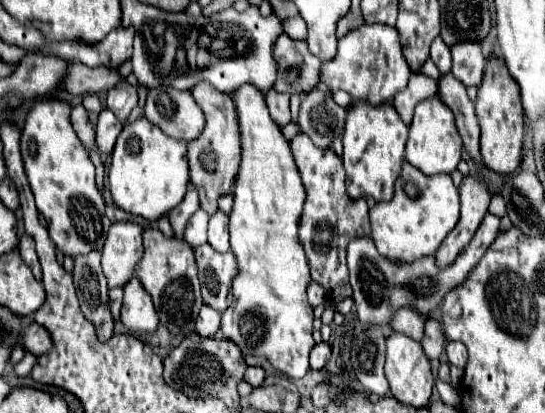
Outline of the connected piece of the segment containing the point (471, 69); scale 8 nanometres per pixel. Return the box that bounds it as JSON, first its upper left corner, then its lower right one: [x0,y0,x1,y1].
[452,41,486,85]

